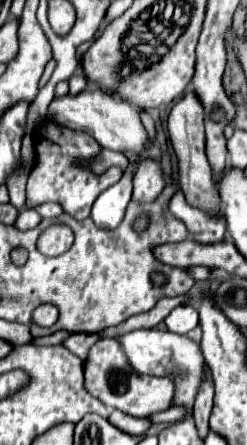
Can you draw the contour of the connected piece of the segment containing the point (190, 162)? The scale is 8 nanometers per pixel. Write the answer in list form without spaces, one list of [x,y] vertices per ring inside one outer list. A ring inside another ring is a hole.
[[[187,90],[171,108],[167,128],[169,128],[169,138],[173,144],[173,150],[179,160],[179,184],[181,184],[181,190],[183,190],[187,202],[195,208],[203,206],[203,210],[215,208],[215,216],[219,216],[221,214],[221,206],[219,206],[221,200],[219,200],[219,192],[217,192],[217,186],[213,180],[213,170],[211,170],[207,156],[205,156],[203,118],[205,118],[205,110],[203,110],[199,96],[193,90]]]

